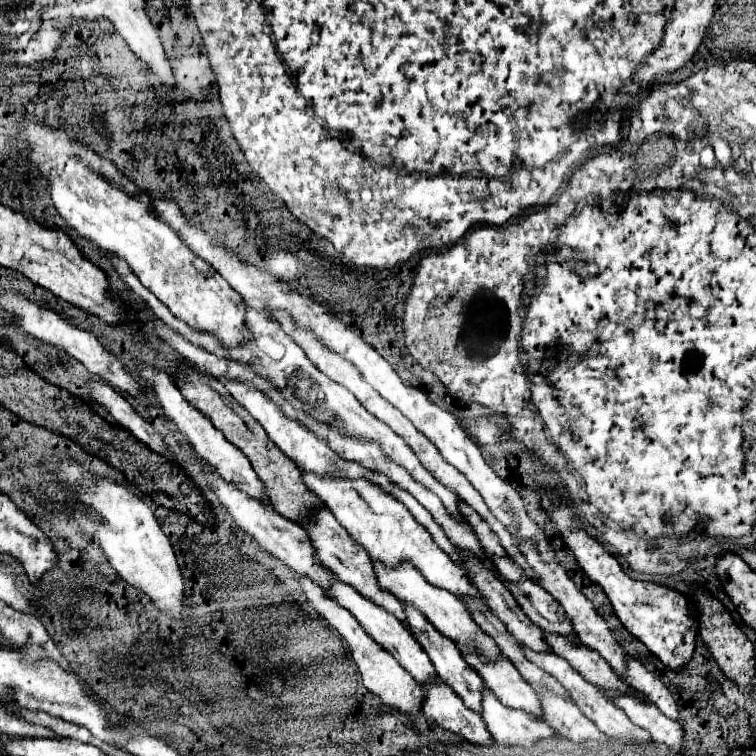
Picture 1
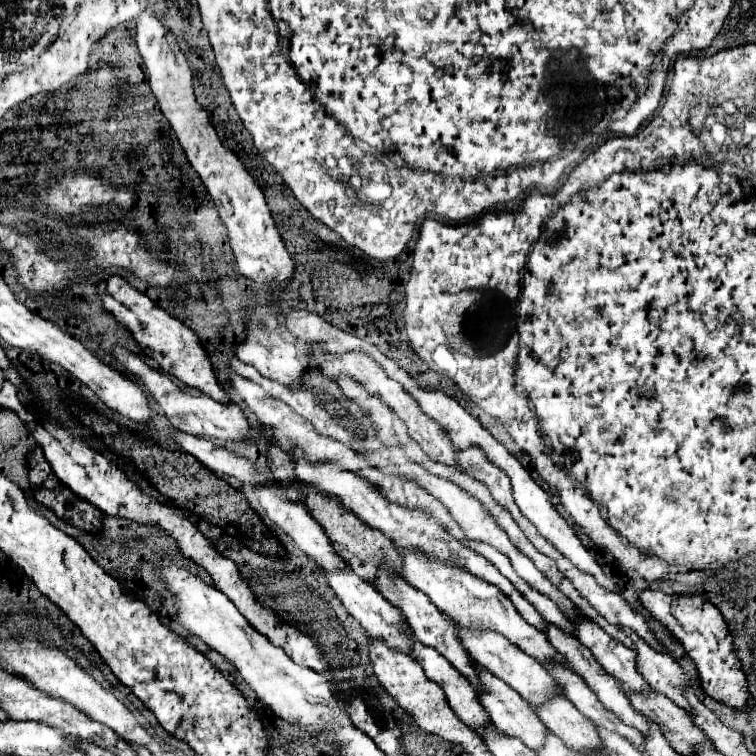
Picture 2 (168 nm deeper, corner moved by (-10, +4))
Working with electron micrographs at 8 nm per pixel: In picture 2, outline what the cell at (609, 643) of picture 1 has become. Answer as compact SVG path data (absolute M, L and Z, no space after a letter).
M621 628L633 642L635 642L635 652L637 652L637 672L649 682L649 686L655 692L665 694L669 700L673 700L677 706L689 710L687 700L683 698L681 690L689 686L689 678L683 674L679 664L663 654L653 650L649 644L645 644L641 638L631 634L631 628Z

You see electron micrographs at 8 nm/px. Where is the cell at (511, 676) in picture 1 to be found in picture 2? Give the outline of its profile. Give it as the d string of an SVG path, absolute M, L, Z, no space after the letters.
M555 694L555 698L549 698L541 706L533 706L539 720L567 746L575 750L599 750L599 738L595 738L595 726L579 714L563 694Z

